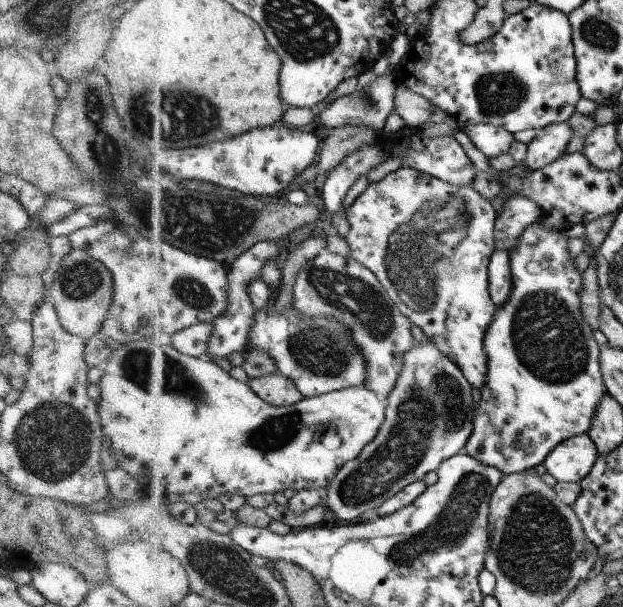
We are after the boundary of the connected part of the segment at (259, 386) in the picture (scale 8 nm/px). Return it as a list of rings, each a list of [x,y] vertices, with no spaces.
[[[284,373],[269,374],[248,383],[264,400],[278,408],[294,406],[306,398],[292,377]]]

